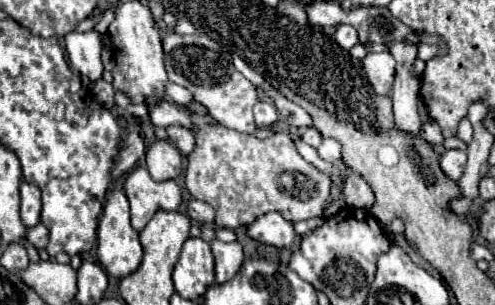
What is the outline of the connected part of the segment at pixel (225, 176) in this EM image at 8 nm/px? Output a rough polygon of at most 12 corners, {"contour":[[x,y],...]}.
{"contour":[[193,115],[185,183],[217,227],[323,215],[331,179],[289,133]]}

